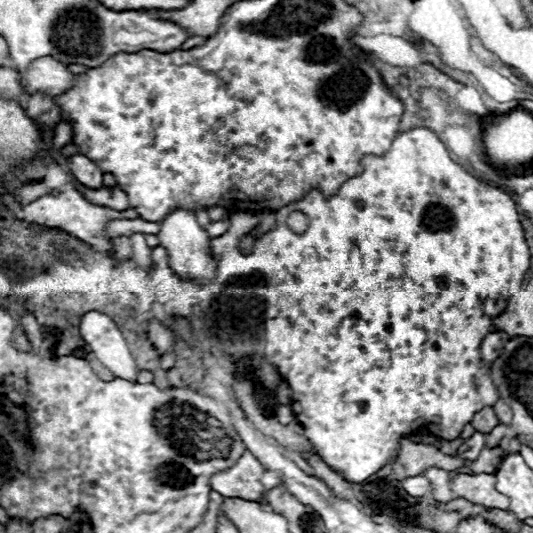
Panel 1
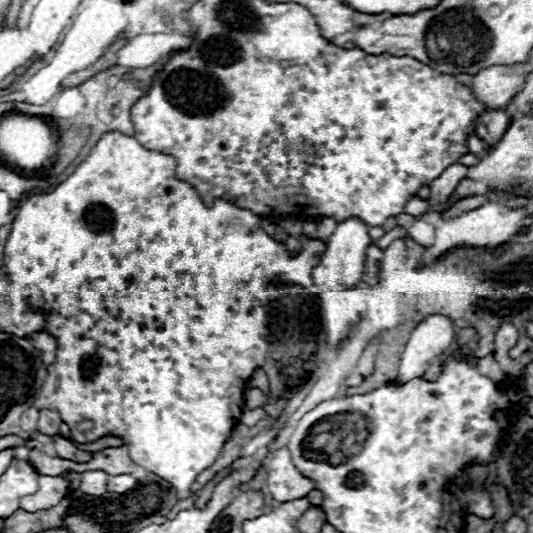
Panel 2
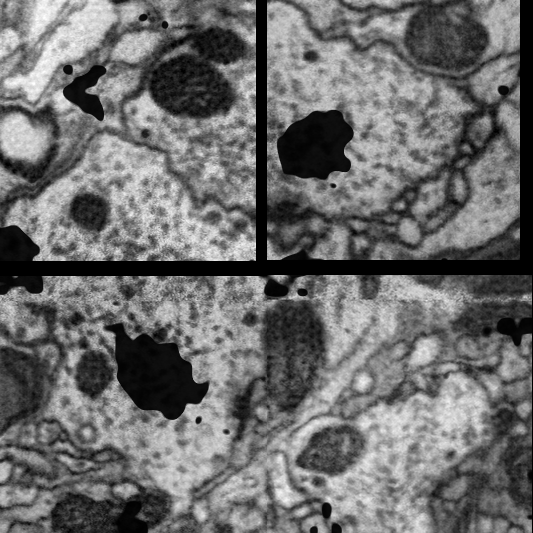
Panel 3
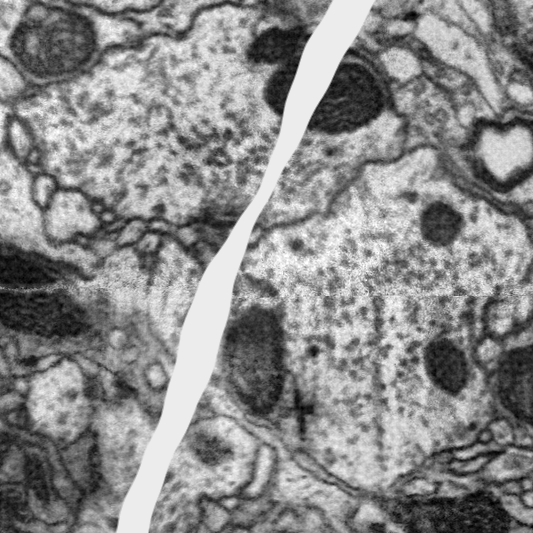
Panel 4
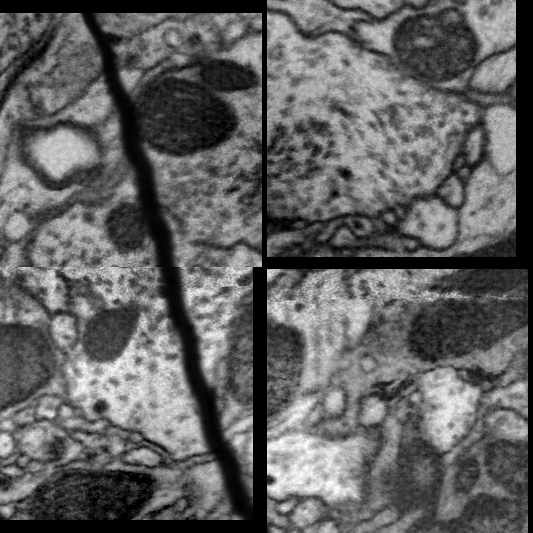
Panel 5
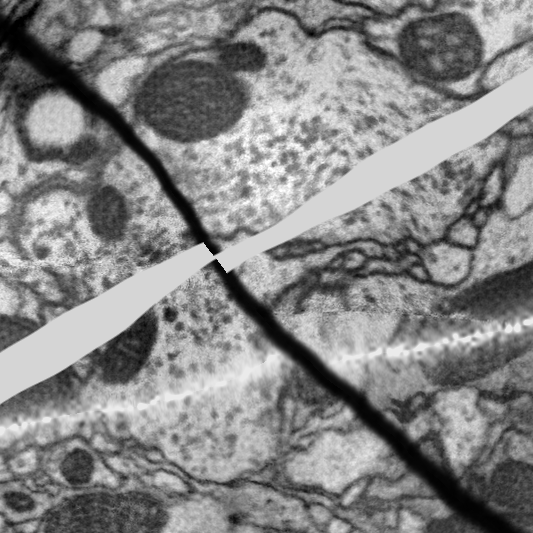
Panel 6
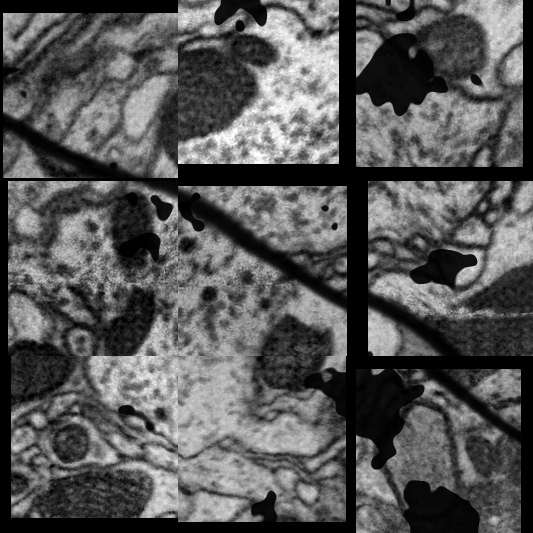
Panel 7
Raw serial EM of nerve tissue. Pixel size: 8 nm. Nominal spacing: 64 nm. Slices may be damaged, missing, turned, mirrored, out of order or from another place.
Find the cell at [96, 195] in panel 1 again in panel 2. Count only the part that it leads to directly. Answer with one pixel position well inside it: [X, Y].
[416, 206]

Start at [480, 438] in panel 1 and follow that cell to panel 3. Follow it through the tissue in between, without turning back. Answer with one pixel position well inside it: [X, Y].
[76, 465]

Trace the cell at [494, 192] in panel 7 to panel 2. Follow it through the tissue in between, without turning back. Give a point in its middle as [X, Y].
[489, 126]

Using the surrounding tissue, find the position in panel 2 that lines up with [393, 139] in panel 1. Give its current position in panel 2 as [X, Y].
[139, 139]

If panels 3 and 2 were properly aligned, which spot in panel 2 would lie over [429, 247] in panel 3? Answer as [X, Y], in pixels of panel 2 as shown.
[443, 254]

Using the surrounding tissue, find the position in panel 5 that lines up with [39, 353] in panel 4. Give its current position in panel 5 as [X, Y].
[467, 363]

